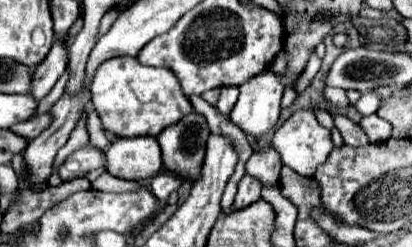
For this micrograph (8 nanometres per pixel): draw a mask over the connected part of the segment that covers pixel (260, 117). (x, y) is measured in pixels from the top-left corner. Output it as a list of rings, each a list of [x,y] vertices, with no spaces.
[[[270,68],[240,84],[240,96],[230,112],[230,118],[252,136],[270,132],[280,116],[284,84]]]

